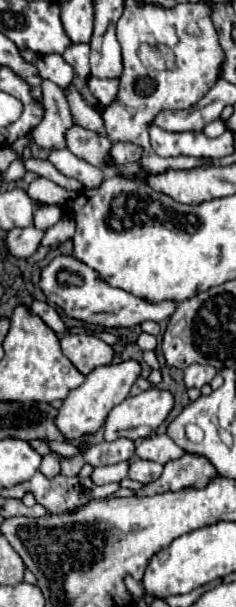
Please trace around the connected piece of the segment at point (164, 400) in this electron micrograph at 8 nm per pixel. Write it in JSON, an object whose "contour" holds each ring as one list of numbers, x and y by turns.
{"contour":[[149,389,137,397,127,397,113,407,105,421,105,439,145,439,149,437,173,409,173,397,169,391]]}

